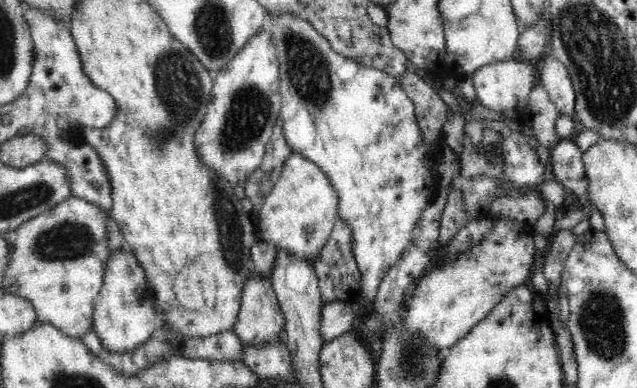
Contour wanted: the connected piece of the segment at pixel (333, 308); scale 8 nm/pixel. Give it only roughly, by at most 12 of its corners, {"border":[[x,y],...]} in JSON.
{"border":[[325,301],[321,337],[326,342],[353,328],[358,309]]}

